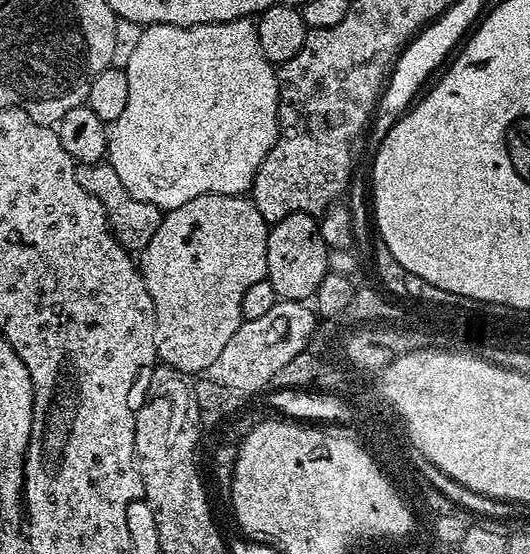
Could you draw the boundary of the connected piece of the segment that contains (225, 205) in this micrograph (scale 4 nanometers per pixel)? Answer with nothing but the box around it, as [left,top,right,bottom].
[139,195,270,373]

